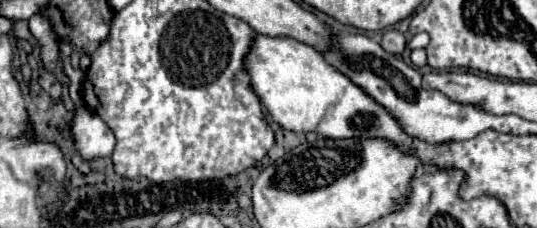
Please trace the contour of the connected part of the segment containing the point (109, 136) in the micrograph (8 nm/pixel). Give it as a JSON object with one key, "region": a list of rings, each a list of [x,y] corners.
{"region":[[[65,61],[65,73],[69,77],[69,95],[75,103],[75,117],[69,127],[73,137],[73,147],[81,155],[83,161],[93,161],[99,157],[109,157],[115,149],[115,135],[111,129],[99,119],[97,113],[87,109],[81,97],[83,71],[73,69],[69,61]]]}

